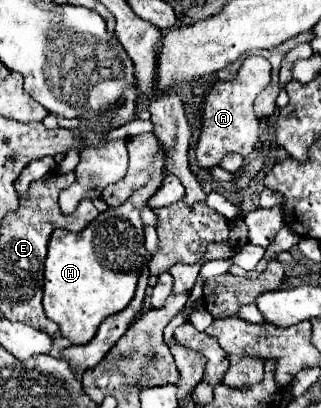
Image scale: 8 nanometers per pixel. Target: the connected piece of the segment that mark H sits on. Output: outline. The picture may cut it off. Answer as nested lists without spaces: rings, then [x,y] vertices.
[[[163,152],[153,158],[153,164],[155,174],[151,182],[135,192],[131,200],[117,208],[107,208],[77,234],[67,230],[55,230],[51,234],[49,254],[45,260],[43,308],[47,316],[59,324],[61,336],[69,338],[73,344],[87,344],[95,336],[99,324],[107,316],[123,310],[135,294],[137,276],[147,258],[147,250],[143,246],[143,222],[139,212],[165,178]]]

